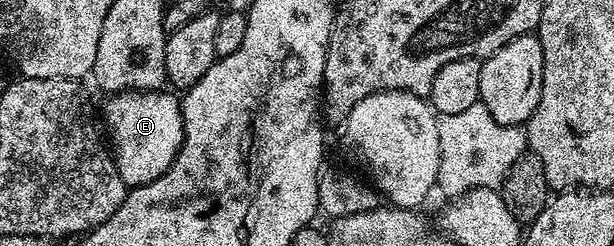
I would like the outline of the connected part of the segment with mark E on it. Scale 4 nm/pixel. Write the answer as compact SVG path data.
M165 91L157 92L119 92L113 94L106 107L106 121L110 129L110 145L121 179L127 188L150 184L171 167L183 143L183 117L181 102L178 97Z

